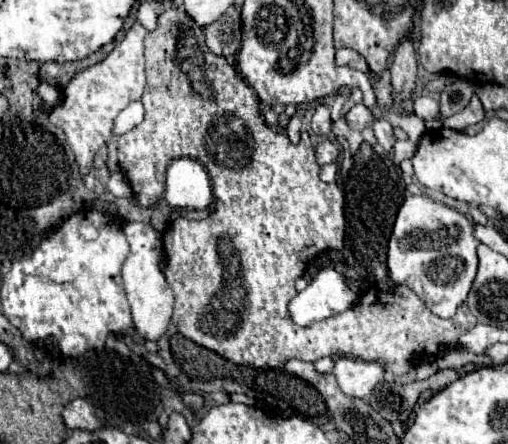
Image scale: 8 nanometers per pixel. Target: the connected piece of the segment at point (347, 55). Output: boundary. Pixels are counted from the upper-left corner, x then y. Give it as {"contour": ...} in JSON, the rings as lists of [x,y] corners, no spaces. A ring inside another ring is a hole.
{"contour":[[[341,48],[336,51],[335,61],[337,64],[345,64],[345,66],[351,66],[355,70],[369,70],[367,66],[367,60],[363,58],[359,53],[349,48]]]}

